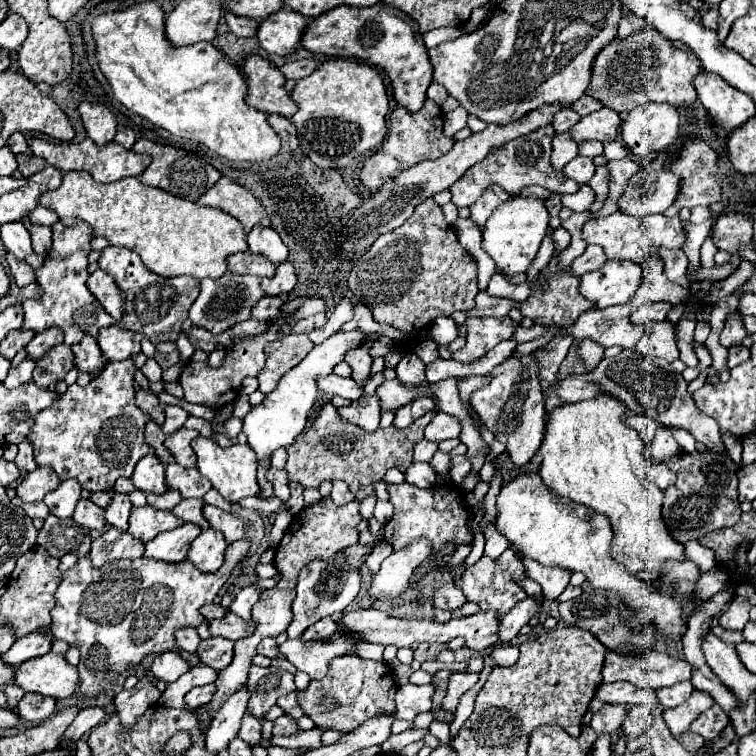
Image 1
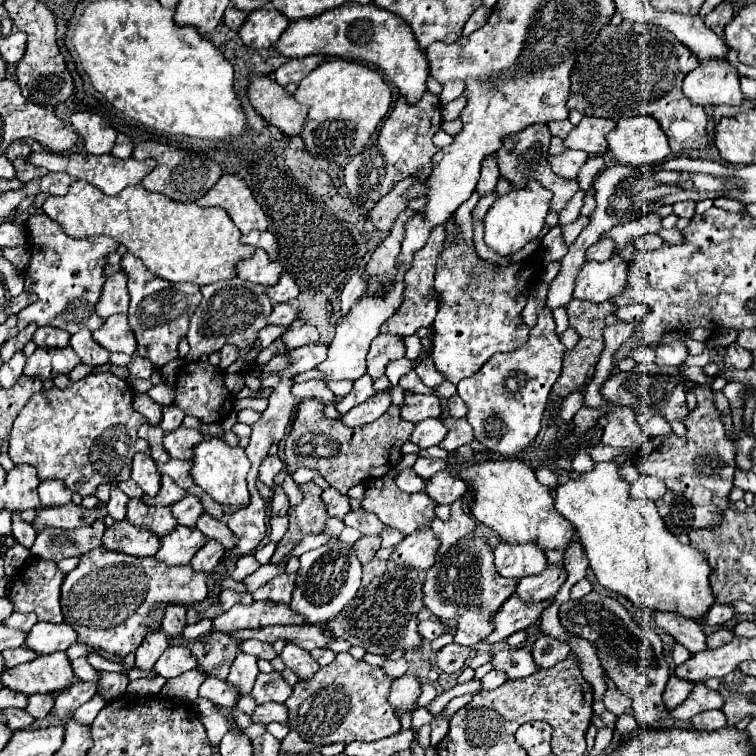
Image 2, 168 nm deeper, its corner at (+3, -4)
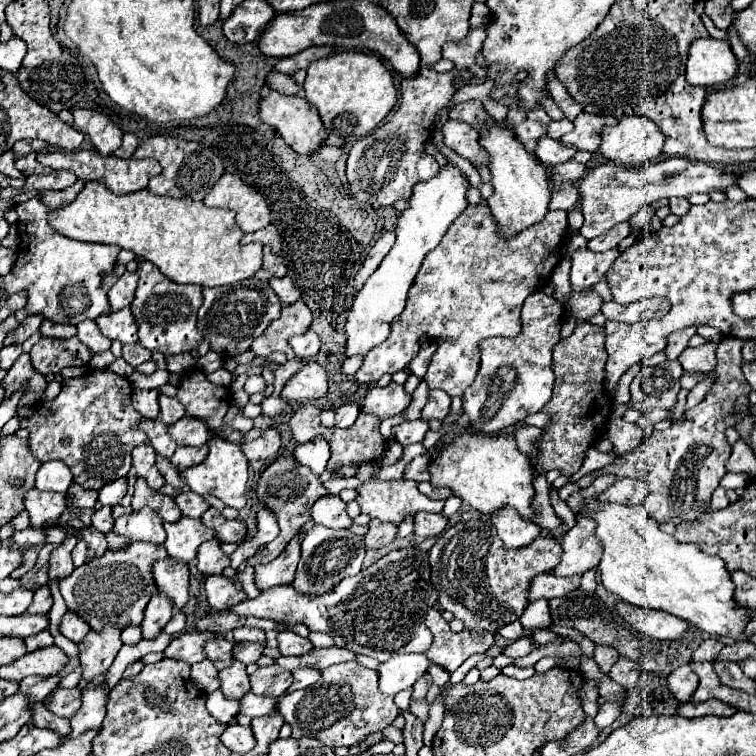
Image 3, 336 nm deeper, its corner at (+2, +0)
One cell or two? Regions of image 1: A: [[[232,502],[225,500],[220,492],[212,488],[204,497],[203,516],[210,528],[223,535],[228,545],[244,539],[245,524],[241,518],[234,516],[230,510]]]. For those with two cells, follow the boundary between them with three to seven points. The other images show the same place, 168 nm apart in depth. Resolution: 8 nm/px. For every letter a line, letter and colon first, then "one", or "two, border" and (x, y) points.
A: two, border (204, 503), (208, 502), (229, 511)

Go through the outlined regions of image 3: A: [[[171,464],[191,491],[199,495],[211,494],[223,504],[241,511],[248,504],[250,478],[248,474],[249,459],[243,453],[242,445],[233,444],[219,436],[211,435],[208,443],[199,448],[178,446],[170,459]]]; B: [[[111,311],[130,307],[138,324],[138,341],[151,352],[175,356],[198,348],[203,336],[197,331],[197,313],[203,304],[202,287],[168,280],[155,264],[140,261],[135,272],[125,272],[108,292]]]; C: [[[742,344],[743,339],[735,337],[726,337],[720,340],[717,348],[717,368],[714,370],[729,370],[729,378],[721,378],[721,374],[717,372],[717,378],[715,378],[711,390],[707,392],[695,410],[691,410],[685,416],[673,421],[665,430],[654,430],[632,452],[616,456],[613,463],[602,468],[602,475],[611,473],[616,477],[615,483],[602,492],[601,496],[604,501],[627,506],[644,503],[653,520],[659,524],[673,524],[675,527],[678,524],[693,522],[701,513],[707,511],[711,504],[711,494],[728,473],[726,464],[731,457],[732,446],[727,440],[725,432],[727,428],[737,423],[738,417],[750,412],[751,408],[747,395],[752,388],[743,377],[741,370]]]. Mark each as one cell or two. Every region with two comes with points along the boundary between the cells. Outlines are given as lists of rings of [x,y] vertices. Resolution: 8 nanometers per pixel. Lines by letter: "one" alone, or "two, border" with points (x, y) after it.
A: two, border (208, 443), (208, 450), (204, 458), (196, 465), (192, 465), (179, 472)
B: two, border (136, 271), (138, 280), (133, 298), (129, 304), (130, 306)
C: two, border (616, 479), (633, 477), (642, 480), (649, 492), (644, 502)

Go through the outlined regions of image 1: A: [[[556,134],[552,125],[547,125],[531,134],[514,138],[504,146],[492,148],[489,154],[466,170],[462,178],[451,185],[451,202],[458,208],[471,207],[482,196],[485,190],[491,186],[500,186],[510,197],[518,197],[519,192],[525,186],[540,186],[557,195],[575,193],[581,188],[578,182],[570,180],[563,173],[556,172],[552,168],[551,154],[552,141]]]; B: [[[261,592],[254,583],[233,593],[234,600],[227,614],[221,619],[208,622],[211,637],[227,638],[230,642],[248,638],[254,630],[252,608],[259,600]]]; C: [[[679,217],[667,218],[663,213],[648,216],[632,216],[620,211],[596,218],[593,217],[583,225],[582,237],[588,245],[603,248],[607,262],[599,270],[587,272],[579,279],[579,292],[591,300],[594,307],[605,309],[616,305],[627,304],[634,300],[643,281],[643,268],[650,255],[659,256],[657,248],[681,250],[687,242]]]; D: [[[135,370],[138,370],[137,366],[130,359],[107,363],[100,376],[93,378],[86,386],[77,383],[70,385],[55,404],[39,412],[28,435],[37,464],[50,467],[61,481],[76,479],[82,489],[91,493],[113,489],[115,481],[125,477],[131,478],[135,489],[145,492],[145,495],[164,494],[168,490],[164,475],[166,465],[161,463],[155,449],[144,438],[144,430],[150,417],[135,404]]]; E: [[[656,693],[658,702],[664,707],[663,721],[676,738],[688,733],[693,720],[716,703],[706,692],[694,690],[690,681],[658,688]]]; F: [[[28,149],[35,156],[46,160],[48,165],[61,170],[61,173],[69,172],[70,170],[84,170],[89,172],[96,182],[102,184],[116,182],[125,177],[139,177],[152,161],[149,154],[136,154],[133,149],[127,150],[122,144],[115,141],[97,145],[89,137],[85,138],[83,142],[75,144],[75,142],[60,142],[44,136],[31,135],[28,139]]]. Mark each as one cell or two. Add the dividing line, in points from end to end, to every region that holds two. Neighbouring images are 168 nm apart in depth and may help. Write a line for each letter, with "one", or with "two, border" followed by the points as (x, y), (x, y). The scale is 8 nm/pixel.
A: one
B: two, border (228, 610), (246, 621), (251, 621)
C: two, border (608, 259), (628, 259), (635, 261), (640, 266)
D: two, border (155, 455), (153, 453), (145, 455), (134, 466), (131, 477)
E: two, border (694, 690), (683, 703), (664, 709)
F: one

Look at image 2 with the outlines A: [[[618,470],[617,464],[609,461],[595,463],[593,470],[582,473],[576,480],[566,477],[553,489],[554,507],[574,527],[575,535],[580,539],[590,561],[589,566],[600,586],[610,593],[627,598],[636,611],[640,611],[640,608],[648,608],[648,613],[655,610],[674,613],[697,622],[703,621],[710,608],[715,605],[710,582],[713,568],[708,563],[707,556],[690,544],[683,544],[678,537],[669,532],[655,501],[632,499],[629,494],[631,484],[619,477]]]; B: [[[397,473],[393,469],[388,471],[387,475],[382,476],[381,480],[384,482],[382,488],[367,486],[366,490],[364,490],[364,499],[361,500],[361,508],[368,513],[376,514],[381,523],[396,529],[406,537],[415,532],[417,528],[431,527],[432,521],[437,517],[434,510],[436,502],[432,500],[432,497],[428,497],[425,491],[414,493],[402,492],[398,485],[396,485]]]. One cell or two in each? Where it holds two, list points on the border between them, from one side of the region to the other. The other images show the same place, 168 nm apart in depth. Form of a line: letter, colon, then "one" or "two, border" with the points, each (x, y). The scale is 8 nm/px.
A: one
B: one

